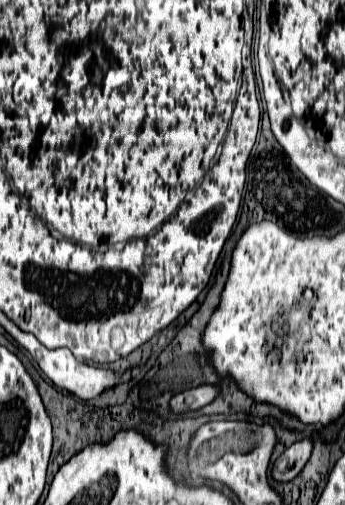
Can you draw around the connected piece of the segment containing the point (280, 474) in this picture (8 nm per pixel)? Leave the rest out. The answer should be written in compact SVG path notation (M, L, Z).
M304 437L302 441L296 441L294 445L290 445L278 457L278 461L272 469L272 477L278 481L294 479L302 471L302 467L308 463L308 459L312 455L312 445L314 445L314 437Z

